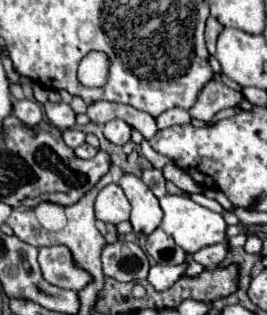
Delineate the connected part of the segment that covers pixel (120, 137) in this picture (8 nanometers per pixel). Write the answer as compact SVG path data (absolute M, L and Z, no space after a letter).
M110 120L108 124L104 124L104 136L112 144L126 144L126 142L130 142L130 134L132 134L132 128L126 122L122 122L122 120Z

